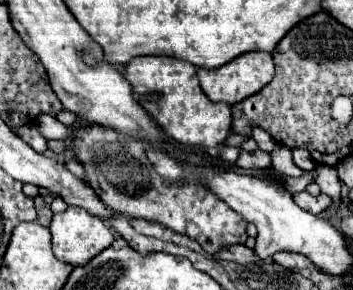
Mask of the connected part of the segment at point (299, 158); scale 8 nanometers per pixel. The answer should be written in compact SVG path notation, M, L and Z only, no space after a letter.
M292 150L292 156L294 156L294 164L302 170L314 170L314 160L310 156L308 150Z

